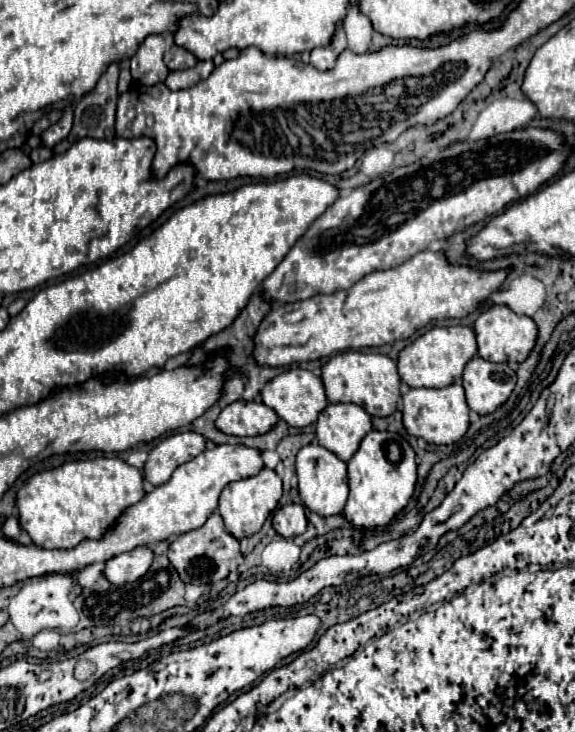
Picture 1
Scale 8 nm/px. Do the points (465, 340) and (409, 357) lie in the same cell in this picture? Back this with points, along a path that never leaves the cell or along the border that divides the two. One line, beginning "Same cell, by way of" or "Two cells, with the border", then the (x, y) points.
Same cell, by way of (437, 348)

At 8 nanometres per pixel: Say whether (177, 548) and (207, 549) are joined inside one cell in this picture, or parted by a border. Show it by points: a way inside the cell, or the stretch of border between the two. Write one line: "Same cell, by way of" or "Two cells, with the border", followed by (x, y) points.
Same cell, by way of (194, 548)

